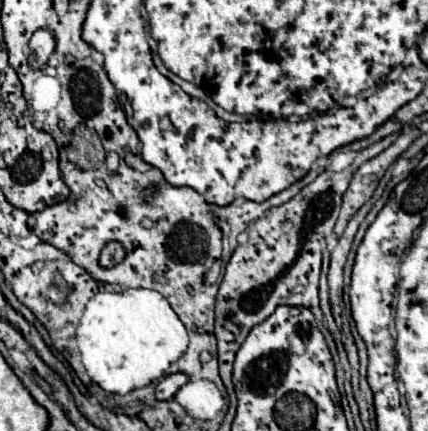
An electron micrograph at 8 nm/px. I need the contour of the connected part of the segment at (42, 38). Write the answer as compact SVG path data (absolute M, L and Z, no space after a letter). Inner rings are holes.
M48 29L34 31L34 35L30 39L30 49L32 49L32 53L30 53L30 65L34 69L40 69L42 65L46 65L46 61L52 55L54 47L56 47L54 35Z

